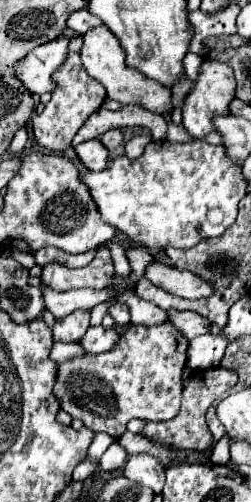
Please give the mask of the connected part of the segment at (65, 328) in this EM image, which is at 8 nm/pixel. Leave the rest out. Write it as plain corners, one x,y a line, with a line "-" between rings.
74,311
68,317
56,321
54,325
54,341
80,341
90,325
88,311

